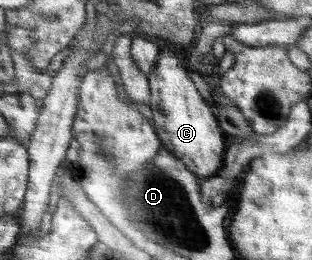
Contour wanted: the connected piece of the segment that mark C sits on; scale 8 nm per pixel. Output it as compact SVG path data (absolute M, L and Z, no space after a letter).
M166 48L159 50L157 63L153 71L147 75L151 90L148 105L153 112L154 124L161 145L194 172L197 182L203 183L216 177L222 168L224 158L224 138L218 123L204 98L198 94L196 86L190 82L184 66L178 58Z

